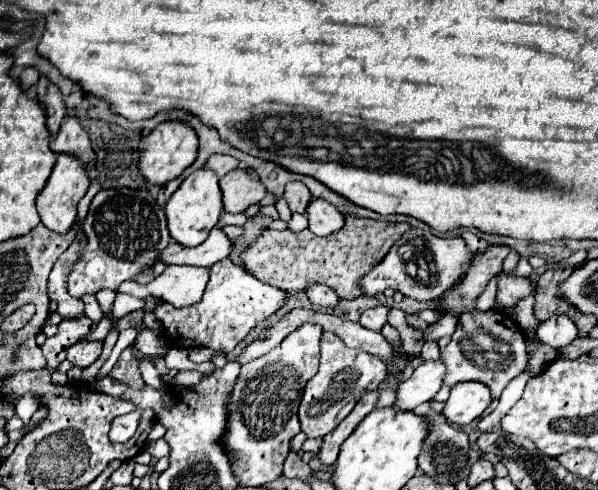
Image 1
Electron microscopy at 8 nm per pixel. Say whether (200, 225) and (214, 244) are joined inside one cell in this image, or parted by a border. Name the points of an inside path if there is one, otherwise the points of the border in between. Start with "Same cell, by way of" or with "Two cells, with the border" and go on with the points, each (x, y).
Two cells, with the border (172, 240), (187, 247), (196, 247), (205, 241), (211, 229), (218, 224)

